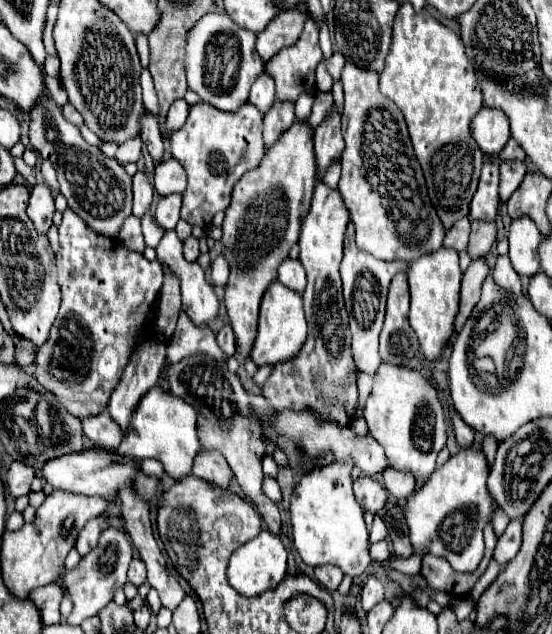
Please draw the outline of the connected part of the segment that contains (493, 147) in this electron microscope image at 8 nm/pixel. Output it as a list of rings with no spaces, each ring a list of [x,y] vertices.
[[[485,106],[473,118],[471,132],[473,132],[477,146],[489,156],[499,154],[503,150],[503,146],[507,144],[507,140],[511,138],[507,116],[501,110],[485,108]]]

